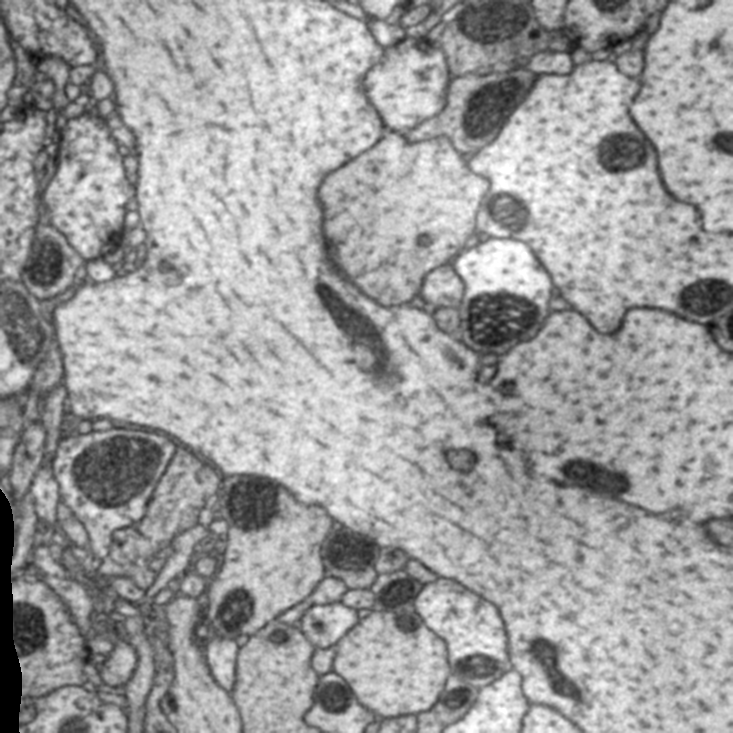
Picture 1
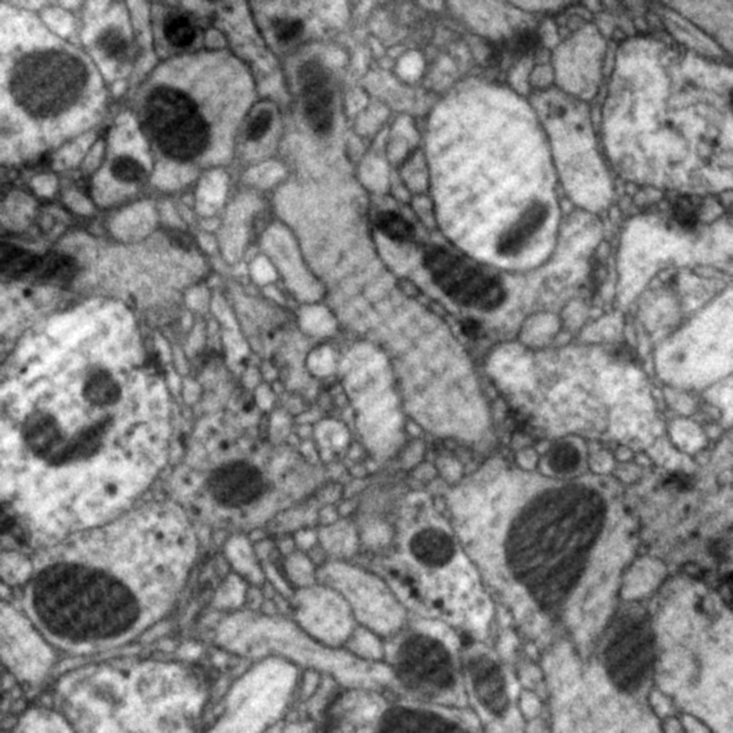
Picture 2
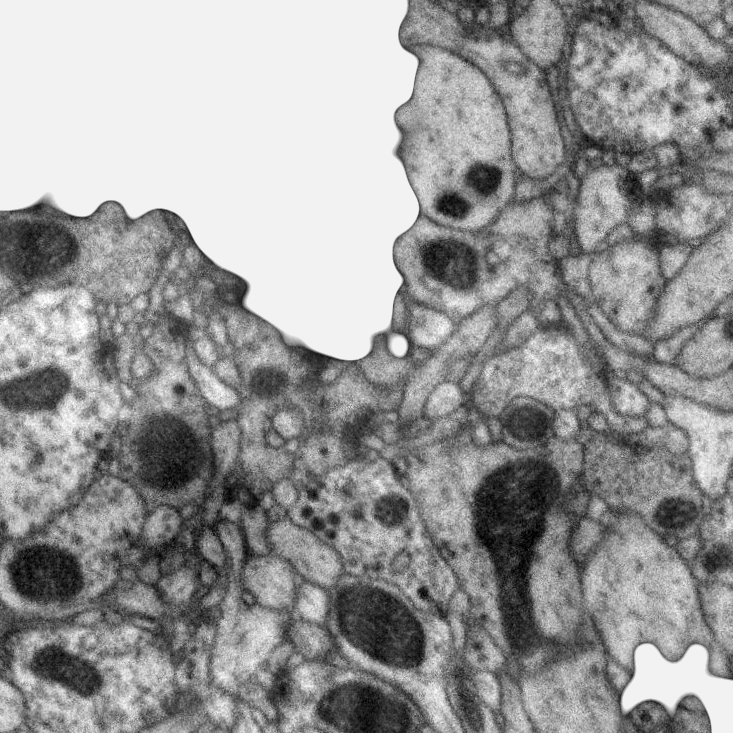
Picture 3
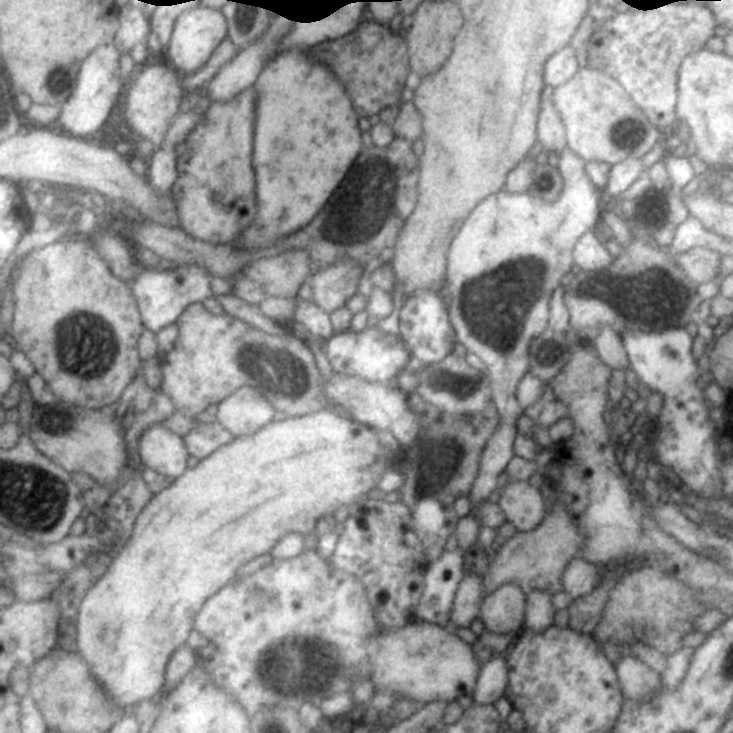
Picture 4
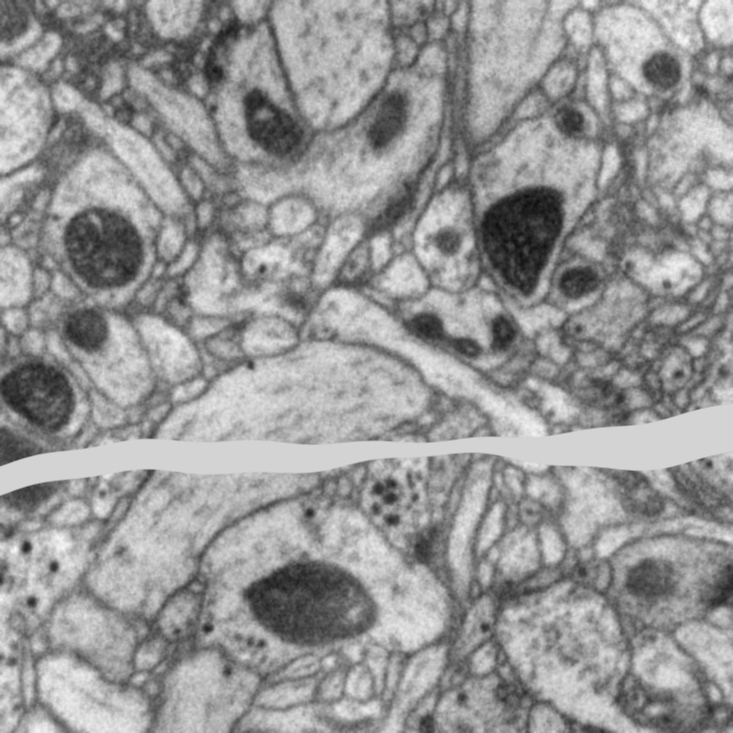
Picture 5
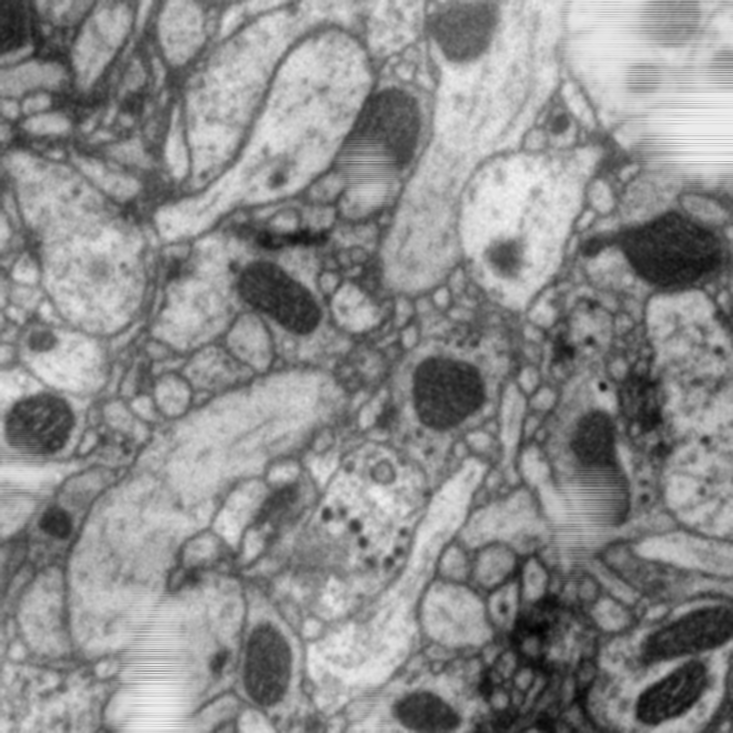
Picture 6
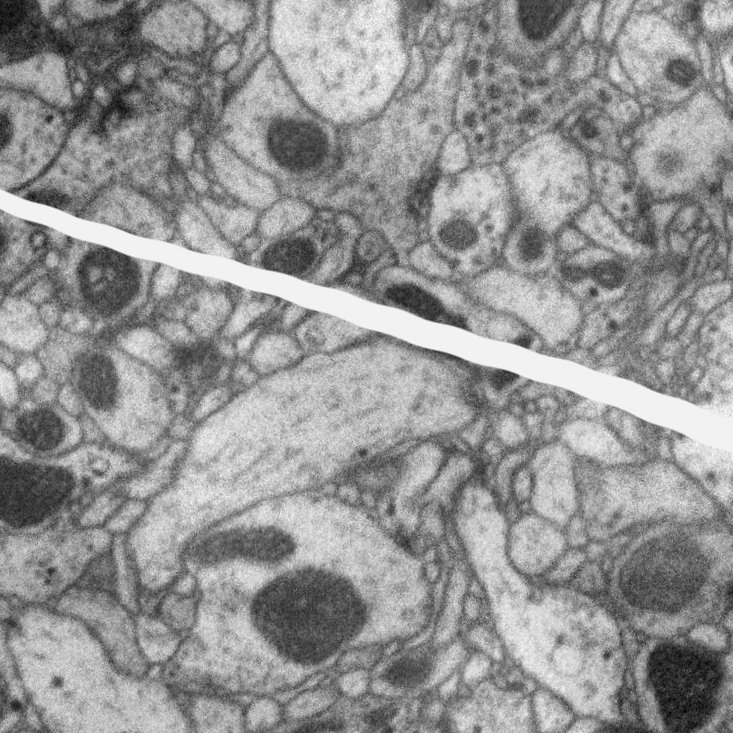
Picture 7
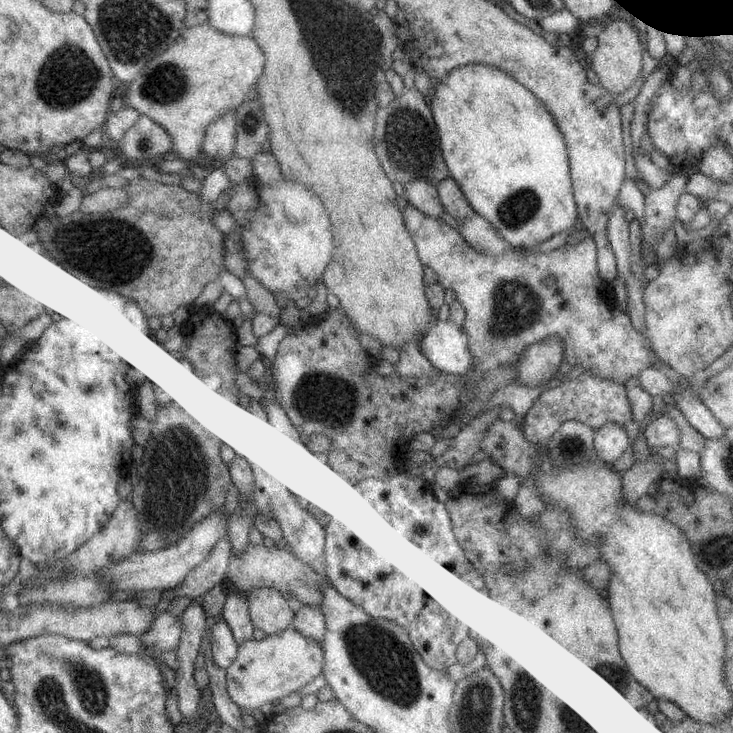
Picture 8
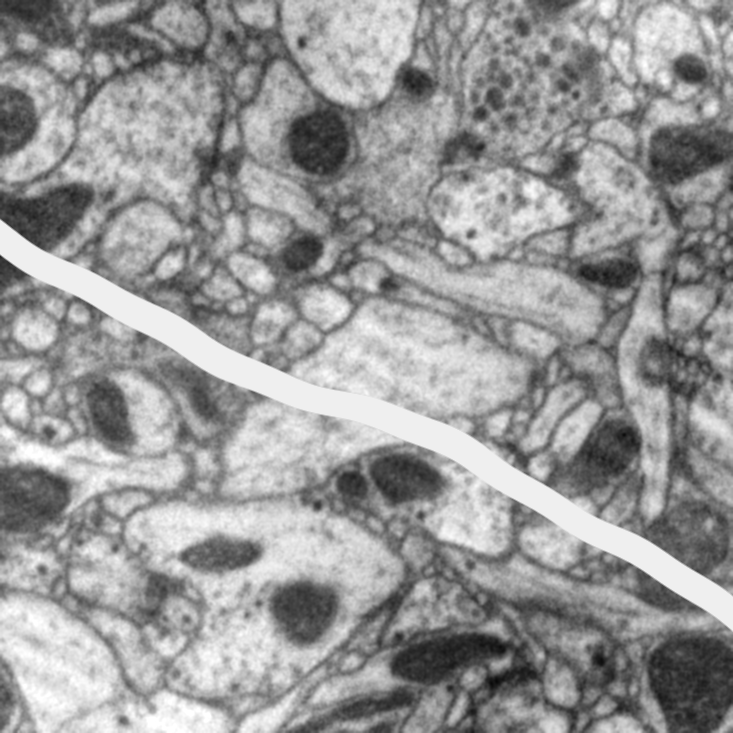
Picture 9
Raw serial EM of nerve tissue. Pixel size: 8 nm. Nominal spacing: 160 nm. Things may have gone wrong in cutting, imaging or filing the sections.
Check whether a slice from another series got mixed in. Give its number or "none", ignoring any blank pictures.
1

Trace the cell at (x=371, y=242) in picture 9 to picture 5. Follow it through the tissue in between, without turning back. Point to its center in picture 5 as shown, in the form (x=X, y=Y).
(x=550, y=345)

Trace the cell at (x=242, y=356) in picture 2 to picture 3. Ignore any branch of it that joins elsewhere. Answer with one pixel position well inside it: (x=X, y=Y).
(x=216, y=393)

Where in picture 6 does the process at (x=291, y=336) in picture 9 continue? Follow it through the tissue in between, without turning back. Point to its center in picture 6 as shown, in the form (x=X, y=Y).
(x=247, y=340)

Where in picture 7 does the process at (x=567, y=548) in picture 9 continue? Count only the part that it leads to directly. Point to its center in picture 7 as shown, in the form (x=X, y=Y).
(x=533, y=544)

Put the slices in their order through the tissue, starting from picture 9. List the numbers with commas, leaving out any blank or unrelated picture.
9, 7, 5, 4, 6, 8, 3, 2

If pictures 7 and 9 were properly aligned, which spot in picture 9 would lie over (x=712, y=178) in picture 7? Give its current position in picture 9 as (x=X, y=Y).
(x=714, y=176)

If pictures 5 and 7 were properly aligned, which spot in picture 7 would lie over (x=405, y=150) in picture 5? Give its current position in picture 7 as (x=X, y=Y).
(x=410, y=154)

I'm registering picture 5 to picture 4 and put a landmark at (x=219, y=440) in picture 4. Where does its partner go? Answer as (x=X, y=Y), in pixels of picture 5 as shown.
(x=229, y=363)

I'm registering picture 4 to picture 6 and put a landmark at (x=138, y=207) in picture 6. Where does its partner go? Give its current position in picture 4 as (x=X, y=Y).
(x=120, y=281)

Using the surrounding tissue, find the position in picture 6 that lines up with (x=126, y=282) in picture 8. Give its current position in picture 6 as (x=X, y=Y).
(x=663, y=284)

